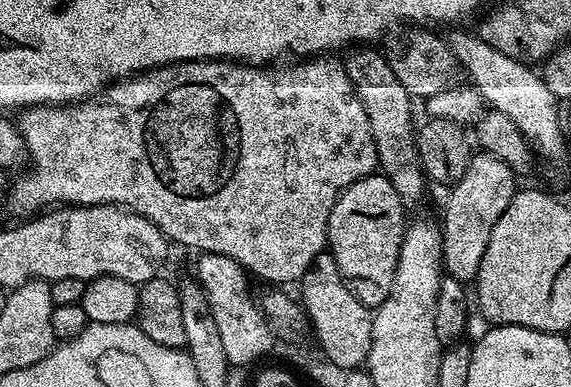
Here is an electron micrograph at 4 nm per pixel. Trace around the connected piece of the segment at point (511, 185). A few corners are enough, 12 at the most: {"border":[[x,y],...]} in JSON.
{"border":[[472,155],[443,204],[443,267],[474,281],[517,191],[501,158]]}

